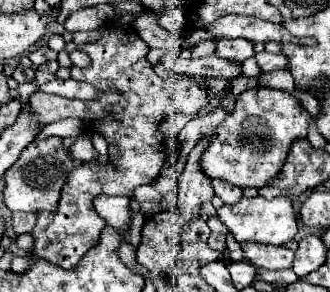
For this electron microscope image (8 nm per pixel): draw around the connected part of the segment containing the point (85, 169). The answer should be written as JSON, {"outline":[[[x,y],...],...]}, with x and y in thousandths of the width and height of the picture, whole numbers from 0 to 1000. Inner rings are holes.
{"outline":[[[364,82],[345,89],[321,89],[309,96],[309,123],[291,144],[267,144],[248,151],[242,171],[255,171],[273,199],[279,219],[273,233],[218,233],[218,267],[236,281],[267,281],[291,301],[297,336],[291,342],[206,342],[206,336],[170,336],[133,315],[103,315],[91,329],[91,377],[109,397],[109,418],[121,432],[145,432],[158,418],[176,418],[188,404],[236,404],[242,418],[255,418],[261,438],[297,452],[303,466],[321,473],[327,493],[345,493],[358,507],[358,548],[327,548],[315,562],[303,562],[297,548],[279,555],[248,555],[236,562],[200,610],[200,630],[188,644],[188,678],[176,699],[170,733],[115,733],[115,760],[97,788],[97,815],[103,815],[103,849],[97,870],[176,911],[194,925],[230,925],[242,890],[261,877],[261,863],[285,842],[297,842],[303,829],[303,801],[321,781],[321,760],[291,733],[279,685],[303,664],[364,664],[364,671],[400,671],[406,644],[430,637],[430,630],[461,630],[497,568],[497,548],[509,534],[509,479],[527,486],[527,466],[503,466],[485,452],[485,425],[491,404],[527,404],[539,390],[564,390],[564,397],[594,397],[606,390],[606,377],[618,377],[636,356],[636,336],[624,322],[624,301],[612,301],[600,281],[582,281],[570,295],[570,267],[485,267],[467,253],[455,212],[442,205],[442,151],[424,137],[424,123],[400,103],[400,96],[376,96]]]}

